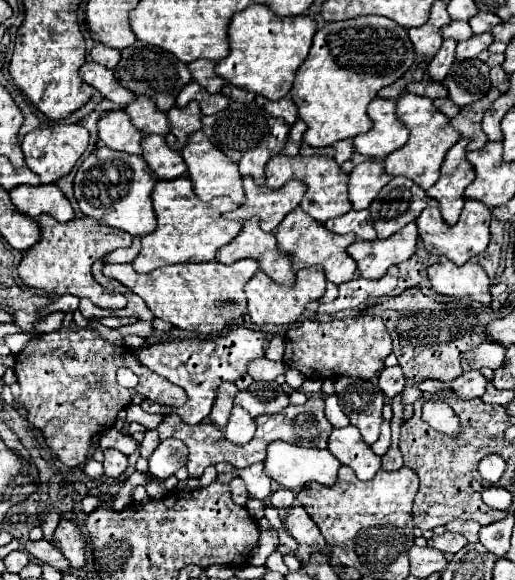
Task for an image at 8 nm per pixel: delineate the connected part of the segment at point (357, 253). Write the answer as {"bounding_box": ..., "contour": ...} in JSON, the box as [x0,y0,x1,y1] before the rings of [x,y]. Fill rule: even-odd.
{"bounding_box":[348,223,418,279],"contour":[[[410,223],[388,239],[356,241],[348,247],[348,253],[358,263],[362,277],[380,279],[390,265],[398,265],[412,257],[416,251],[416,239],[418,227],[416,223]]]}

